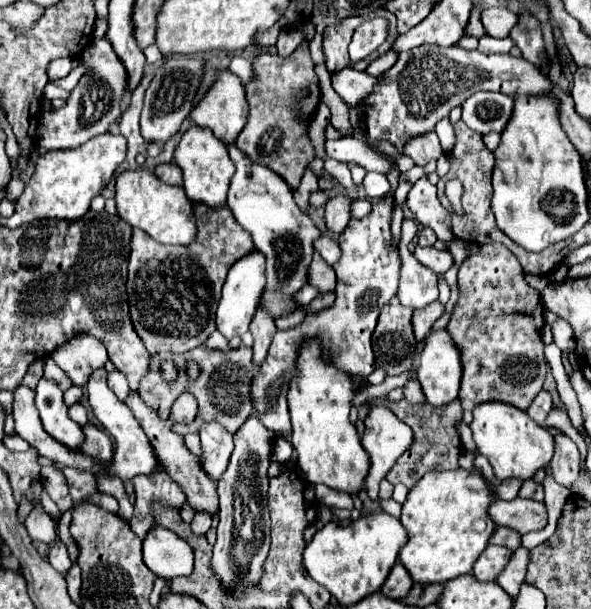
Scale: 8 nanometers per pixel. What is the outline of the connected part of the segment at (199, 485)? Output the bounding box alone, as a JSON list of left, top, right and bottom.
[126,391,218,515]

